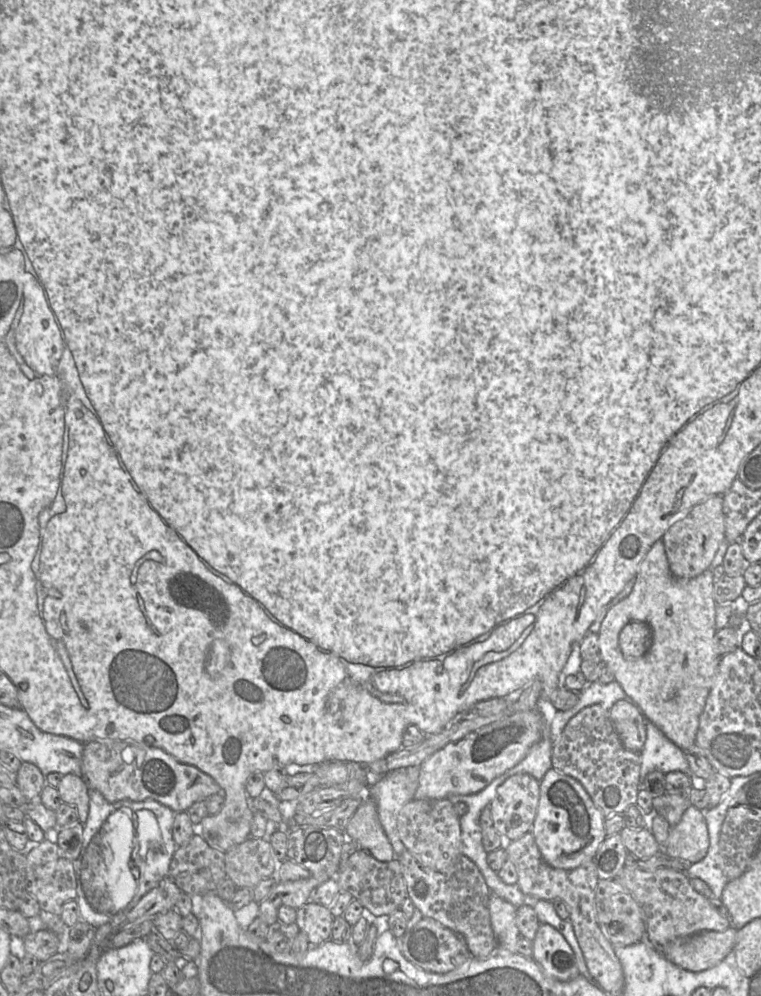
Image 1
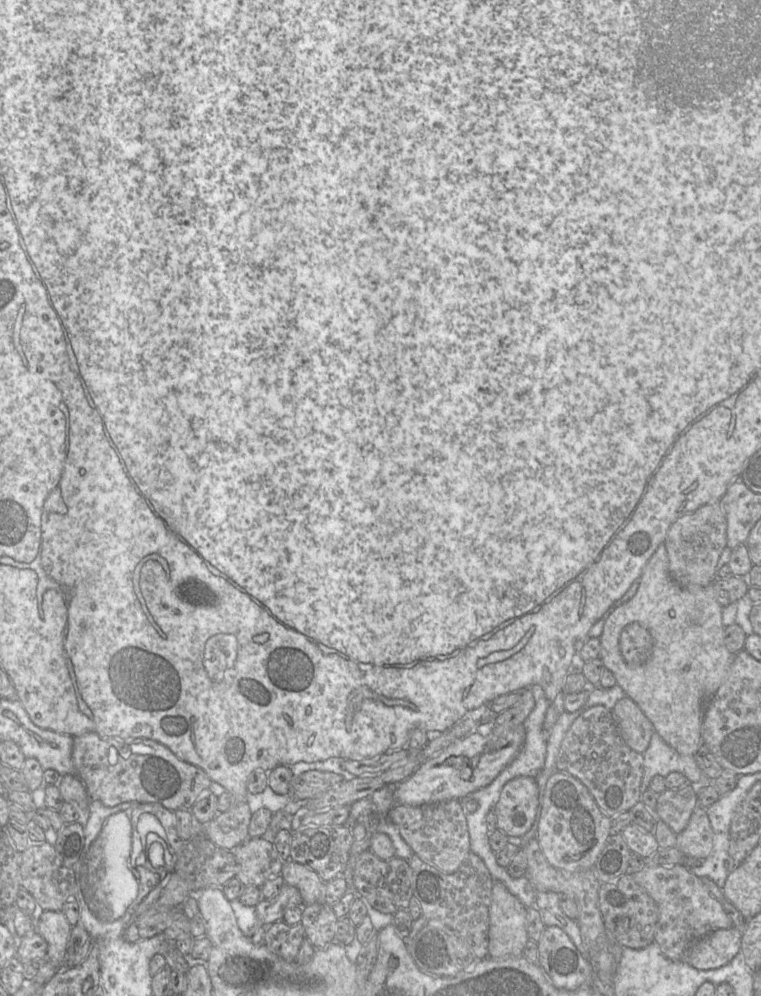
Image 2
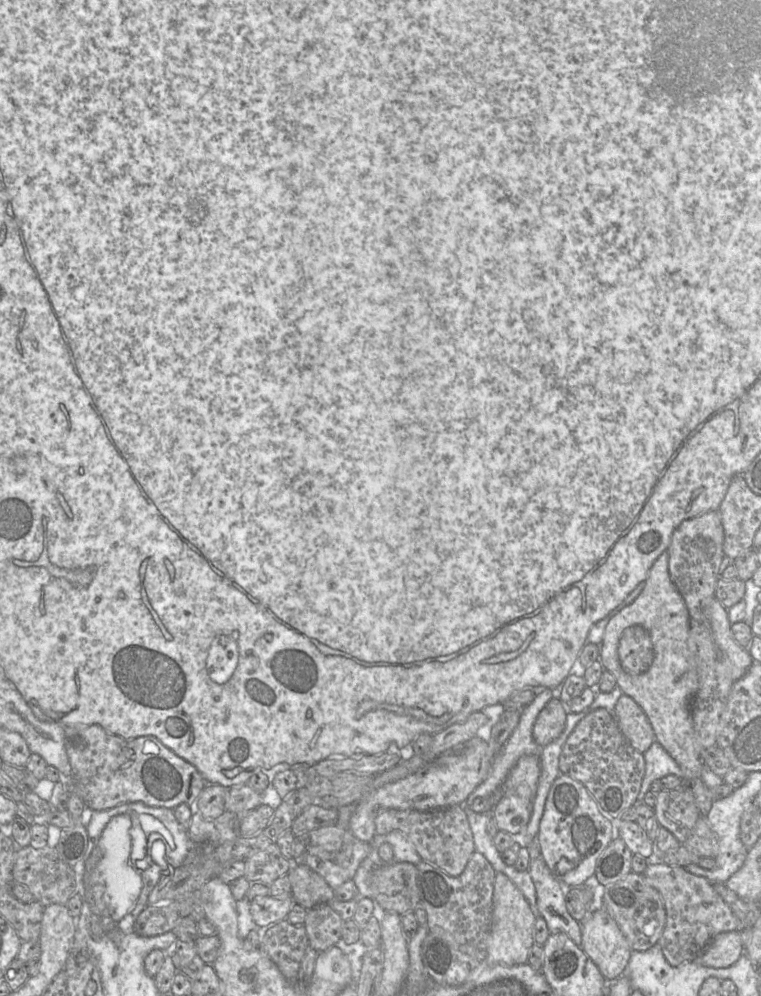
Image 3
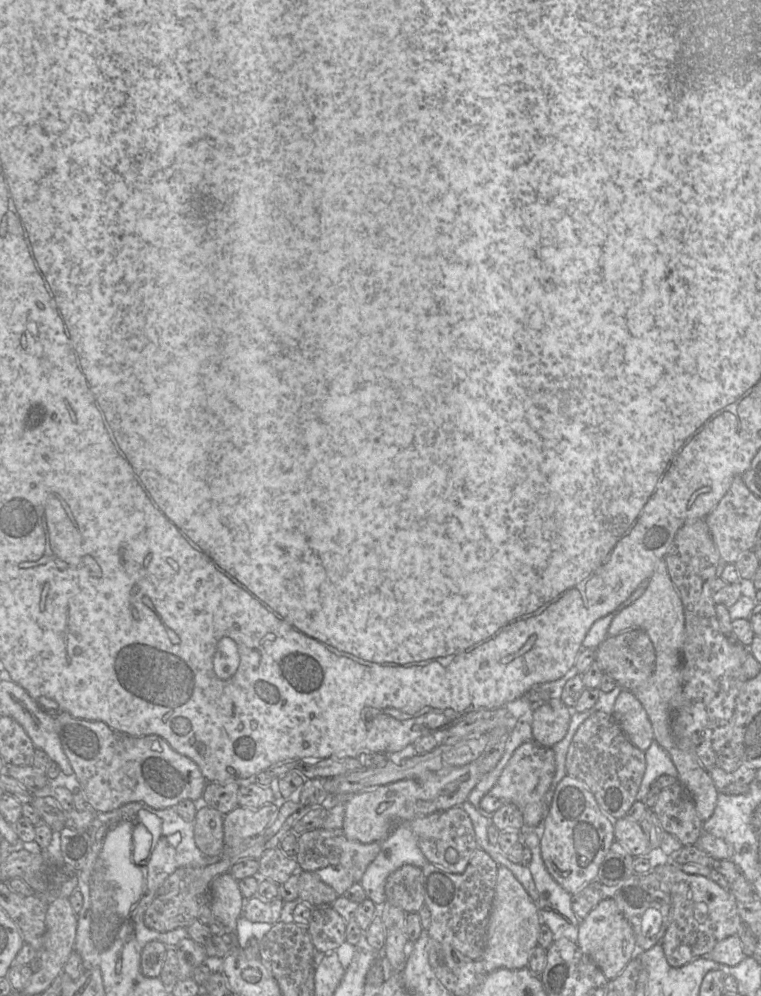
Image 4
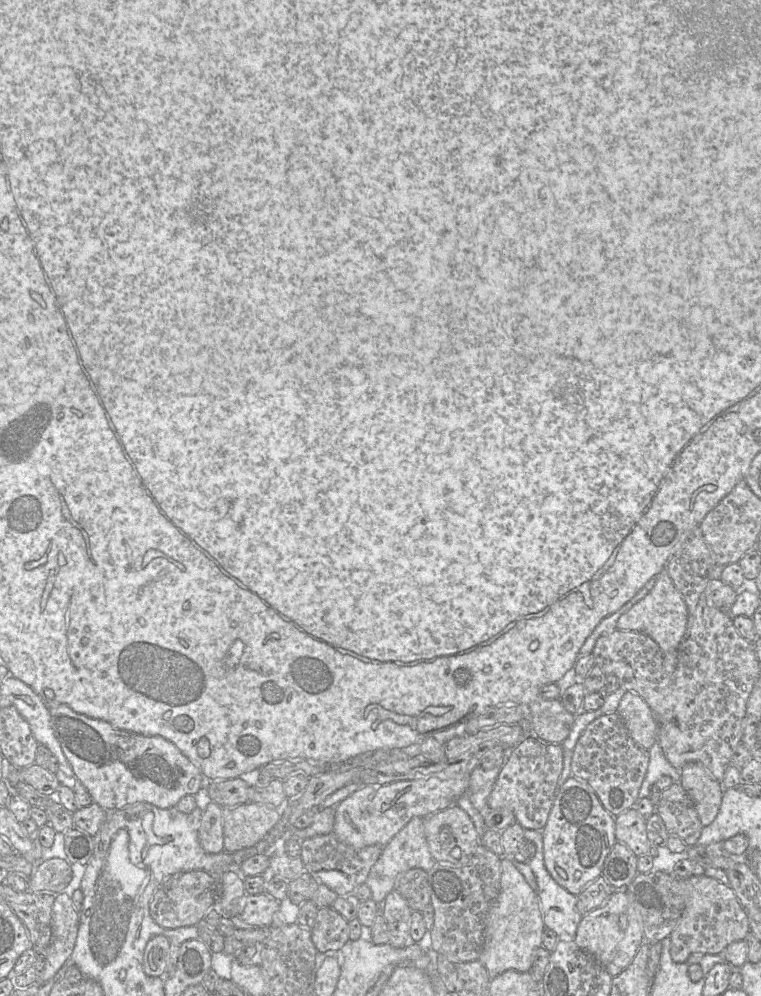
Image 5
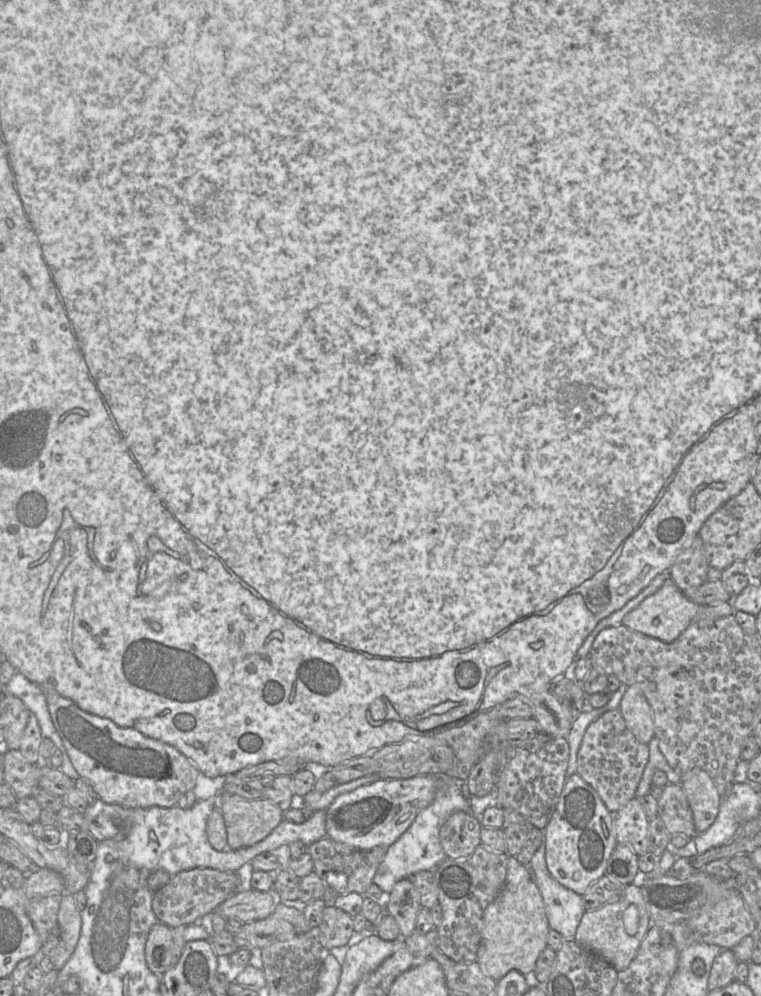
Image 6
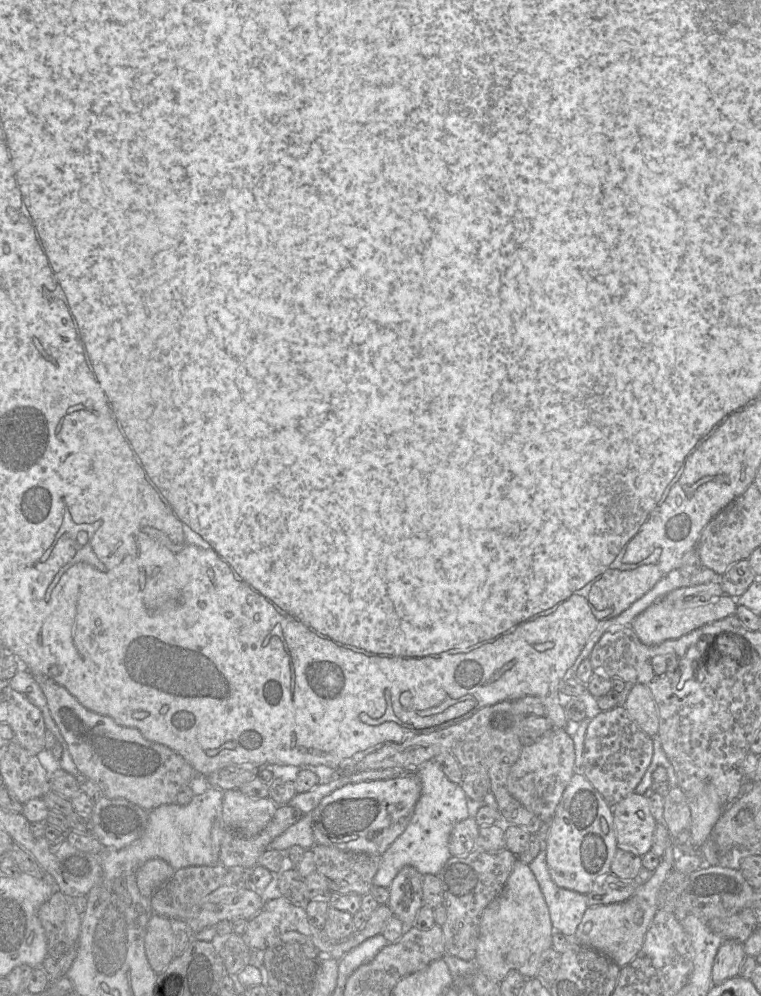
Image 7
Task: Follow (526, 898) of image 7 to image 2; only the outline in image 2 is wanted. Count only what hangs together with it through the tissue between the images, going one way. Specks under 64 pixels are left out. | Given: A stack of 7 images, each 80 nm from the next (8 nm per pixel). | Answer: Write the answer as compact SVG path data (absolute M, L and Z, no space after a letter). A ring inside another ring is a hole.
M494 881L491 892L488 929L488 957L521 956L529 940L526 927L526 907L511 894L501 881Z

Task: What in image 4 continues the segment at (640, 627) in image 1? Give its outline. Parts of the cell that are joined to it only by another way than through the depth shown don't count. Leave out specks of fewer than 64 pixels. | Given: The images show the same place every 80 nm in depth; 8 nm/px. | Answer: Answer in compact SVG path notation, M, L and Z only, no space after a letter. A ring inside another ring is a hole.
M628 629L615 636L607 636L596 648L596 662L603 673L612 676L622 690L632 691L645 683L653 674L656 665L654 645L642 629Z

